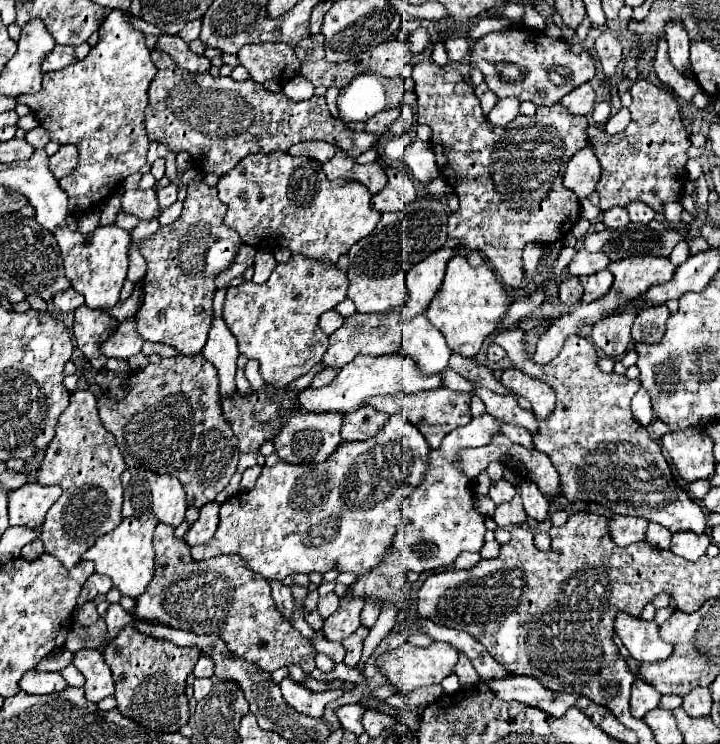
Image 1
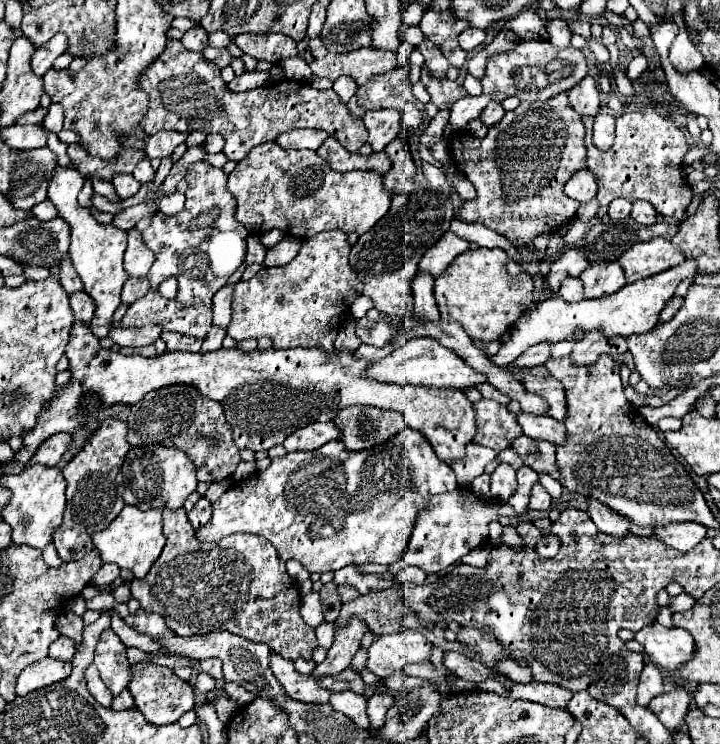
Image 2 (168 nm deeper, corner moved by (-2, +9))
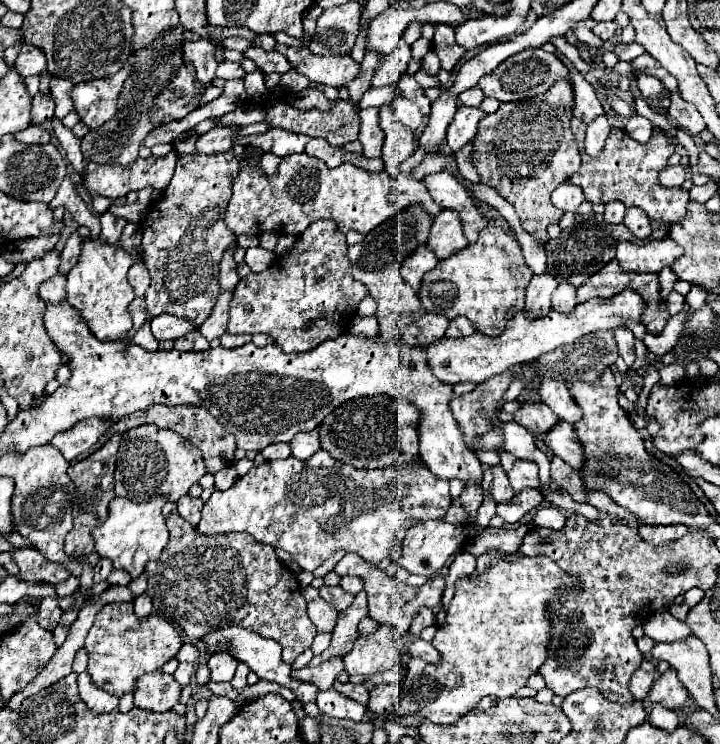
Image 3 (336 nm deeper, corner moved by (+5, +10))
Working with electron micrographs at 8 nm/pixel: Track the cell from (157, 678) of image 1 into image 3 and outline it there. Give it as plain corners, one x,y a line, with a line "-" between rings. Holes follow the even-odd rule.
151,672
139,678
135,690
135,706
149,712
167,712
179,702
181,686
171,674

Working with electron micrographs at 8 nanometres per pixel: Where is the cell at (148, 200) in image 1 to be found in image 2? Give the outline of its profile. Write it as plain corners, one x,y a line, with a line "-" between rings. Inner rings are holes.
126,173
116,175
112,179
112,185
114,185
114,189
116,189
116,193
118,193
120,199
128,199
128,197
136,195
138,189
140,189
140,183
132,175
126,175

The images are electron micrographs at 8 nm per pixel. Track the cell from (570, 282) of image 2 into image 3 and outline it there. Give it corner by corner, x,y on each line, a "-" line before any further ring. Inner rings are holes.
561,282
561,284
555,288
555,292
553,292
553,304
551,304
551,308
557,310
557,312
567,314
567,312
571,312
575,306
577,306
575,288
569,286
569,284
565,284
565,282

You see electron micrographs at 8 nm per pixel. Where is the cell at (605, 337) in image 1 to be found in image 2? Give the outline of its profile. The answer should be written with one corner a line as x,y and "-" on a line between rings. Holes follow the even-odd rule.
590,331
582,341
578,341
570,353
574,363
578,365
590,365
598,359
598,355
608,353
608,355
618,355
626,353
626,339
624,337
606,337
602,331

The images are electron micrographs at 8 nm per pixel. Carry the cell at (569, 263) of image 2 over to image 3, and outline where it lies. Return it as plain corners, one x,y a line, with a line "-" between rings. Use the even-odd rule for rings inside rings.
551,274
533,276
529,286
525,288
525,310
529,320
537,320
547,316
551,310
551,294
557,286
557,280

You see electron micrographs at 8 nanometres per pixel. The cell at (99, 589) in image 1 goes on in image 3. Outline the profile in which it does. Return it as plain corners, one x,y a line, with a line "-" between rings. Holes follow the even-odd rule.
99,558
97,566
95,566
95,578
93,578
93,582
95,582
95,584
103,582
103,580
109,576
109,572
111,572
111,570
113,570
111,560
109,560
109,558

